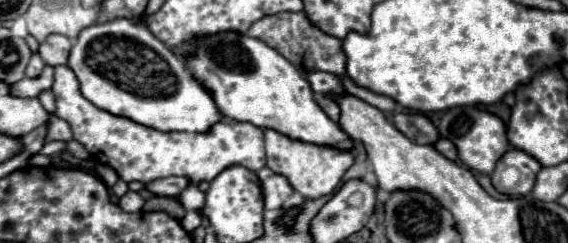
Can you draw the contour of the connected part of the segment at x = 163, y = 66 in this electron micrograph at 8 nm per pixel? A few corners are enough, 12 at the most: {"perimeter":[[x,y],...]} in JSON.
{"perimeter":[[142,16],[92,24],[68,68],[94,106],[162,132],[222,120]]}

